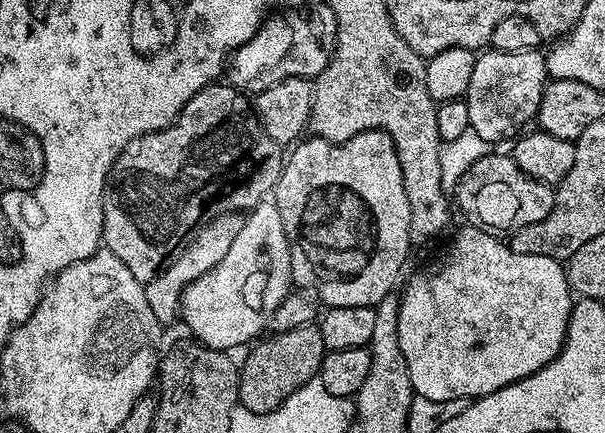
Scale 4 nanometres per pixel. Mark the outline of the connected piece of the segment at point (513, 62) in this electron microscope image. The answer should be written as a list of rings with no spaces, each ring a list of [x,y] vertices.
[[[490,48],[482,52],[475,71],[471,71],[471,83],[463,98],[469,104],[469,128],[490,143],[516,138],[528,126],[525,124],[536,118],[546,84],[545,58],[537,49],[499,51]]]

